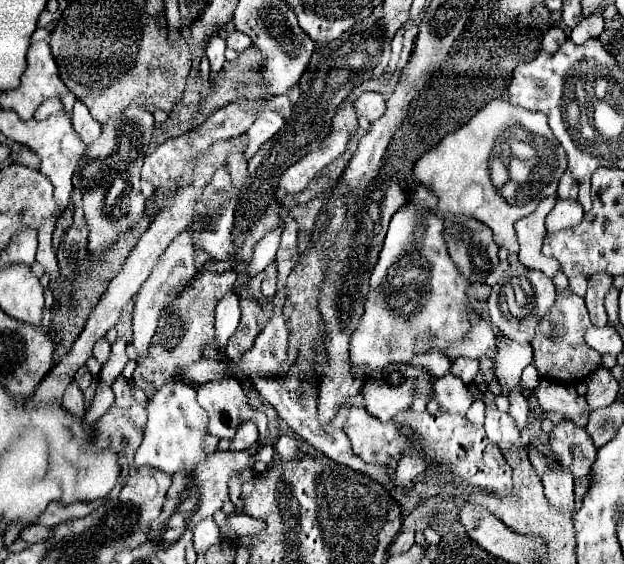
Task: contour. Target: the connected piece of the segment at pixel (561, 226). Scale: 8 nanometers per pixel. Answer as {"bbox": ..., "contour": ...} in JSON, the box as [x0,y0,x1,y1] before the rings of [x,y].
{"bbox":[546,200,584,232],"contour":[[[556,200],[554,210],[546,218],[546,230],[548,232],[560,232],[566,228],[576,226],[584,216],[582,206],[578,206],[578,200]]]}

